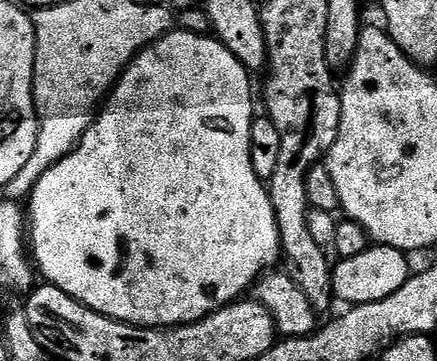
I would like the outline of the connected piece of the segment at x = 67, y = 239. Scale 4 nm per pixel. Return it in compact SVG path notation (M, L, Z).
M183 29L169 31L138 52L117 79L116 86L92 120L90 129L86 129L79 145L62 157L62 161L42 173L42 179L34 185L27 200L30 255L39 274L41 271L51 286L62 289L82 305L120 323L130 323L133 327L180 327L183 323L196 323L226 304L237 302L247 292L244 290L248 286L249 290L269 268L279 264L282 256L274 205L268 196L265 180L254 173L254 161L250 161L250 129L254 112L252 83L248 79L251 79L250 72L240 64L238 57L234 57L234 53L225 49L219 39L195 35Z

